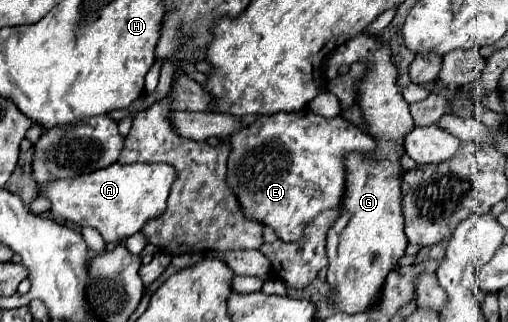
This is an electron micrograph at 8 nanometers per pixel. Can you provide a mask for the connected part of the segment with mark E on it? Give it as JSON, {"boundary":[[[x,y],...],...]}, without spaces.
{"boundary":[[[308,109],[296,113],[276,113],[270,117],[262,115],[248,129],[232,135],[230,143],[232,153],[228,159],[228,183],[232,191],[240,199],[246,215],[250,219],[256,217],[264,225],[272,227],[282,241],[300,241],[306,227],[316,219],[318,213],[340,207],[346,185],[344,157],[348,153],[362,153],[368,157],[376,151],[376,141],[344,117],[324,119]]]}

